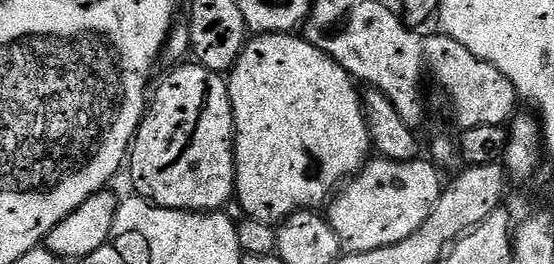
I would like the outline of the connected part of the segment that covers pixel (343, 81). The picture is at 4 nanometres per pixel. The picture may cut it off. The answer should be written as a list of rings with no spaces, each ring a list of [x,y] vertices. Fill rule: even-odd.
[[[255,34],[253,37],[247,38],[246,48],[240,53],[236,65],[228,72],[228,86],[230,104],[234,114],[234,193],[236,202],[244,205],[244,213],[249,218],[277,225],[297,211],[321,208],[321,203],[325,204],[347,180],[357,175],[371,158],[370,130],[366,124],[366,115],[362,112],[362,96],[355,80],[335,59],[325,55],[320,48],[309,43],[301,34]]]

